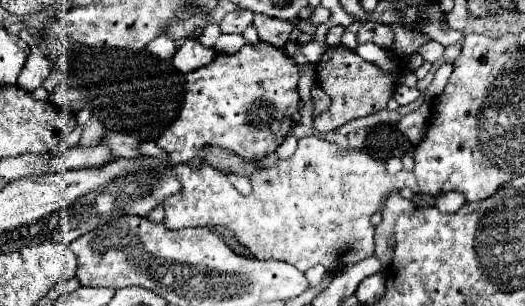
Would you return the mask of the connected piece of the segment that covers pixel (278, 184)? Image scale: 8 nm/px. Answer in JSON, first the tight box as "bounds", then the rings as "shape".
{"bounds":[164,137,418,271],"shape":[[[304,137],[298,141],[298,149],[292,159],[278,161],[270,169],[258,169],[252,173],[252,193],[240,195],[224,173],[204,165],[202,169],[192,169],[188,165],[176,165],[174,173],[182,183],[182,191],[164,201],[164,227],[166,229],[184,229],[184,227],[214,227],[224,225],[234,231],[238,241],[250,249],[256,259],[276,259],[286,261],[300,271],[306,271],[314,265],[324,265],[334,271],[344,265],[354,265],[366,257],[374,255],[374,225],[370,217],[382,207],[388,195],[410,187],[418,193],[416,177],[412,171],[400,171],[388,175],[382,161],[374,159],[366,151],[344,151],[334,143],[328,143],[318,137]]]}

